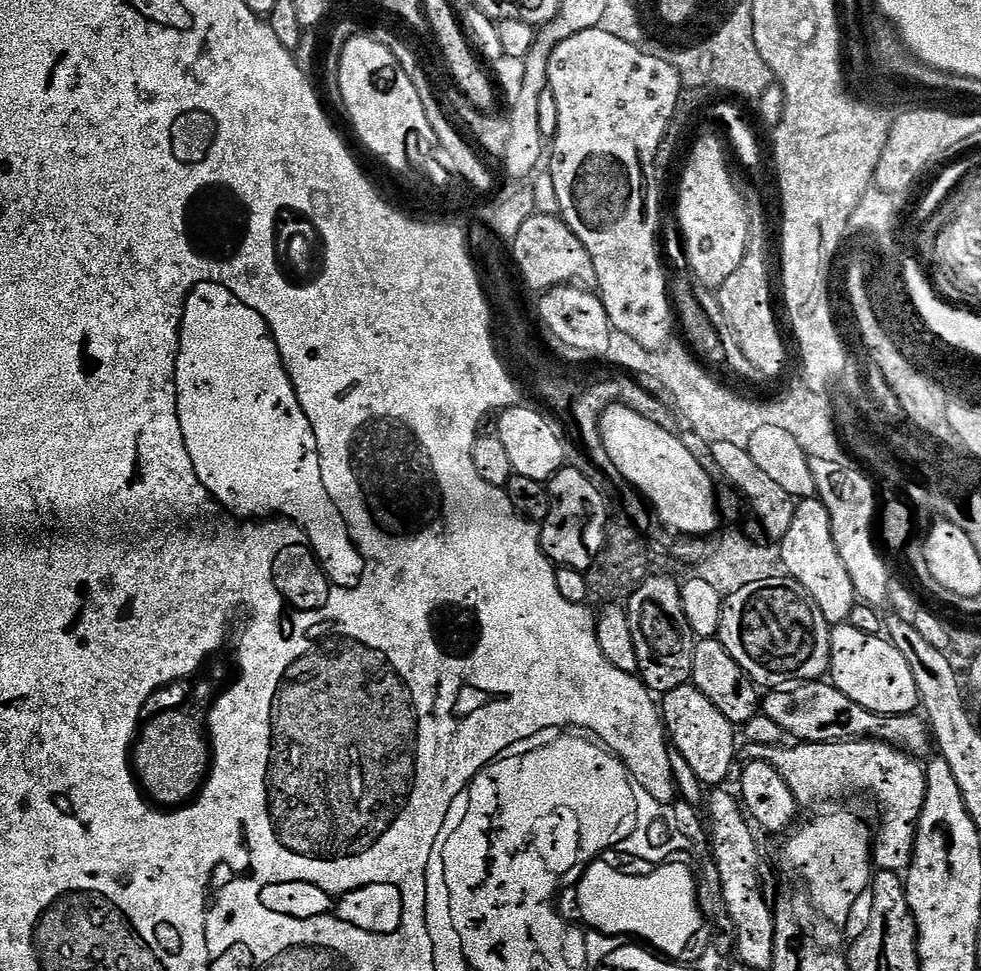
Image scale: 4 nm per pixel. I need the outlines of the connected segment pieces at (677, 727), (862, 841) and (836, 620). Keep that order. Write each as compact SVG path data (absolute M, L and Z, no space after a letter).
M689 682L663 693L662 719L671 745L684 756L701 783L705 786L723 785L720 783L731 774L732 763L738 760L738 732L726 714L722 714L722 710L702 694L702 690Z
M824 812L798 828L791 833L793 836L784 848L789 866L804 879L813 906L826 919L846 919L856 899L869 891L874 879L873 829L868 829L852 812Z
M804 498L795 505L793 524L782 538L784 544L778 548L779 559L784 562L787 575L792 576L818 602L818 610L828 619L829 625L845 623L858 604L854 590L854 582L846 570L846 562L842 562L842 554L838 554L838 546L832 529L832 518L827 506L819 498Z

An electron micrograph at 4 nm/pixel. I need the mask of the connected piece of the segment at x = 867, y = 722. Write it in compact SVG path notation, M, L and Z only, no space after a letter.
M824 678L818 680L788 680L784 684L775 685L769 692L772 693L769 696L765 695L762 700L763 715L774 718L774 722L778 722L778 726L787 735L789 732L790 735L796 736L792 738L800 742L834 743L836 741L871 738L892 744L901 751L911 753L912 756L917 758L927 757L929 755L928 747L931 746L932 748L934 744L929 722L923 715L916 712L907 712L897 716L879 716L870 710L866 710L866 706L858 706L858 702L854 702L854 698L846 698L846 694L842 694L842 690L838 690L835 684Z

